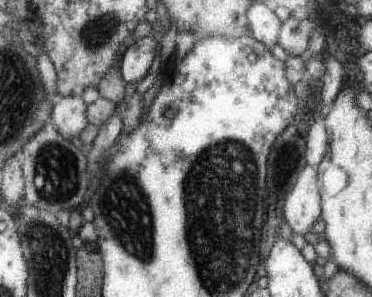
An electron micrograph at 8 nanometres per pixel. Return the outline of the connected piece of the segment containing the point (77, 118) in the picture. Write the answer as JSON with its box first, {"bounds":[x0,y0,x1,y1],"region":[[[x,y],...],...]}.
{"bounds":[50,96,86,141],"region":[[[62,96],[51,109],[50,123],[56,131],[70,141],[86,126],[86,105],[78,96]]]}

